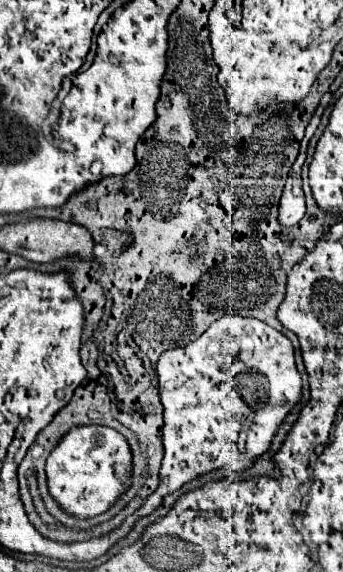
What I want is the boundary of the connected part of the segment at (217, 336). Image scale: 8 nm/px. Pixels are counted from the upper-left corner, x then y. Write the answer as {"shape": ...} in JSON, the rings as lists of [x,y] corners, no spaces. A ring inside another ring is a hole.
{"shape":[[[223,316],[213,322],[207,332],[185,348],[167,350],[161,354],[159,364],[159,394],[165,406],[165,428],[163,428],[163,446],[165,458],[161,466],[161,482],[153,498],[149,498],[141,510],[157,510],[163,498],[171,492],[177,492],[187,482],[199,478],[201,474],[227,468],[233,472],[243,472],[253,466],[253,462],[265,454],[271,446],[271,440],[293,406],[301,400],[303,382],[301,374],[295,368],[293,344],[279,330],[271,328],[265,322],[255,318],[241,316]],[[245,428],[247,442],[245,452],[237,446],[237,436]]]}

